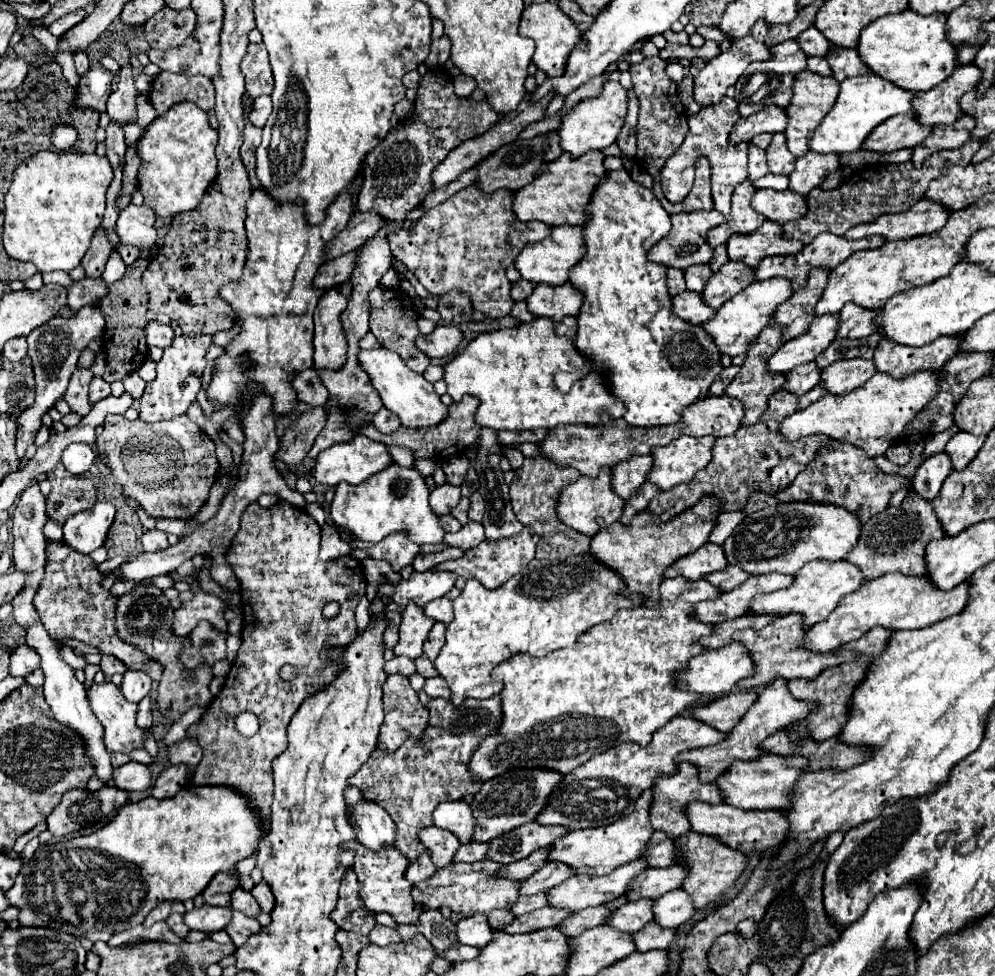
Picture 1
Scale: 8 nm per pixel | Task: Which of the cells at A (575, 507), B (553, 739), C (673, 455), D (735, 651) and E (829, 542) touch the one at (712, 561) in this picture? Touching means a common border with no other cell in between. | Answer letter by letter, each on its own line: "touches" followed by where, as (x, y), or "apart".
A: apart
B: touches (690, 579)
C: apart
D: apart
E: touches (724, 555)

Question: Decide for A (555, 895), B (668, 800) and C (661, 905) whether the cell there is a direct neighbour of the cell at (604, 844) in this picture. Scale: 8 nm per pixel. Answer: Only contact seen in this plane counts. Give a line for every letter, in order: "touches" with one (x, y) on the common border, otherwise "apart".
A: touches (611, 872)
B: touches (650, 809)
C: apart

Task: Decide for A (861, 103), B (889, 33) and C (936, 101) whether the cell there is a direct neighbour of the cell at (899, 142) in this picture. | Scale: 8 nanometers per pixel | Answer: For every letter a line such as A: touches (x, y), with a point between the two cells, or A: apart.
A: touches (882, 123)
B: apart
C: touches (917, 120)

